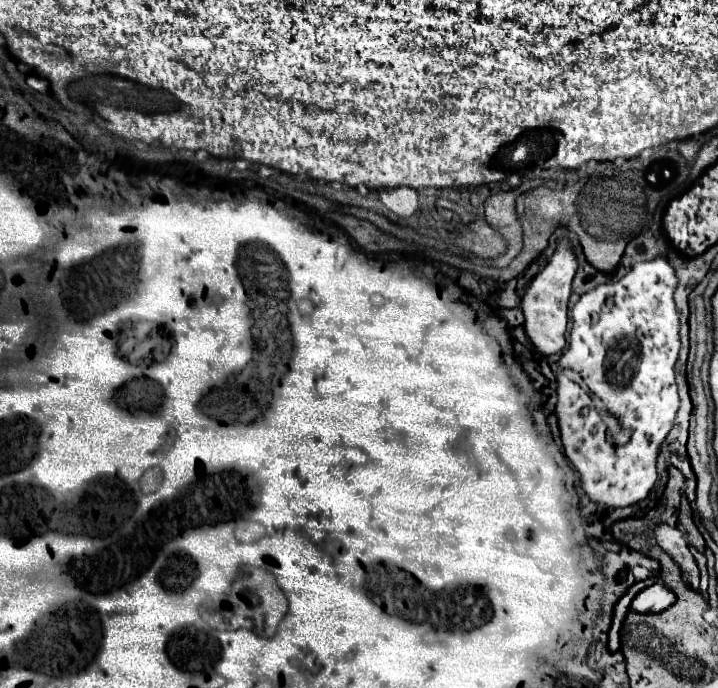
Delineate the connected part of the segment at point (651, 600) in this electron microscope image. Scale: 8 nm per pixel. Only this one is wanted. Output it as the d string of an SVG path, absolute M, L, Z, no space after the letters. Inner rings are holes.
M654 583L642 589L630 603L630 611L634 613L658 613L674 603L674 593L664 587L664 583Z

